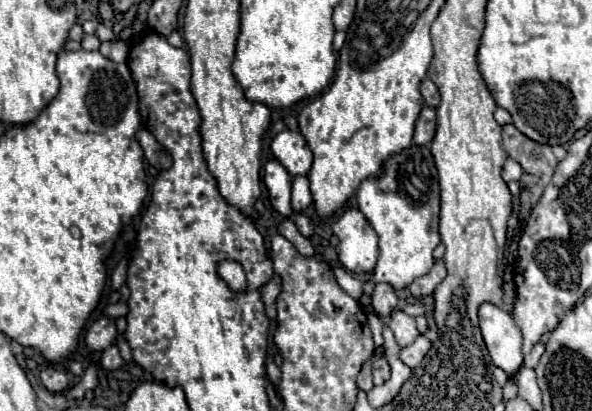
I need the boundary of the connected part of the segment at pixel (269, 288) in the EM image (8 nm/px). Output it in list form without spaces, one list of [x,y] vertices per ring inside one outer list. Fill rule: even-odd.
[[[274,275],[274,277],[268,281],[268,285],[264,285],[264,287],[260,289],[262,299],[264,299],[264,303],[266,303],[266,315],[268,315],[268,317],[272,317],[272,319],[276,317],[274,301],[276,301],[278,291],[280,291],[280,279],[278,279],[278,275]]]

